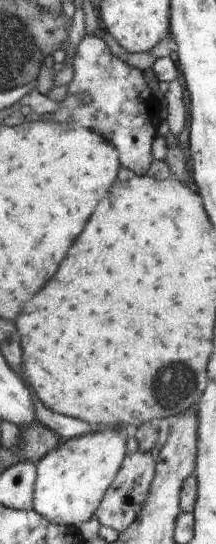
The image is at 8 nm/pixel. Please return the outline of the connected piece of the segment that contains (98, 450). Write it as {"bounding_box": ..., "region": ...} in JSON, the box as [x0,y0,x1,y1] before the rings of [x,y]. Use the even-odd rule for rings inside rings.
{"bounding_box":[34,425,132,527],"region":[[[125,425],[106,426],[102,432],[86,434],[72,440],[61,439],[56,450],[37,462],[34,512],[41,513],[52,524],[79,527],[97,514],[105,492],[112,486],[125,462],[126,443],[132,430]]]}

